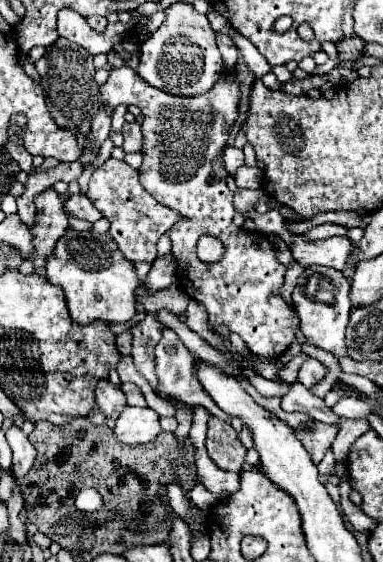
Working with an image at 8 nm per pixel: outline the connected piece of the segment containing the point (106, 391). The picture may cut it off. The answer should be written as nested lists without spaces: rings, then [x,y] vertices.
[[[100,380],[96,386],[96,406],[106,416],[106,426],[114,428],[114,422],[126,406],[126,396],[120,388],[114,388],[108,380]]]

